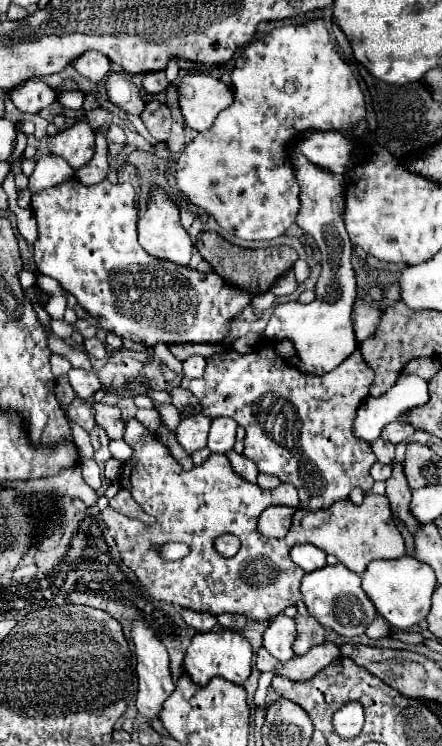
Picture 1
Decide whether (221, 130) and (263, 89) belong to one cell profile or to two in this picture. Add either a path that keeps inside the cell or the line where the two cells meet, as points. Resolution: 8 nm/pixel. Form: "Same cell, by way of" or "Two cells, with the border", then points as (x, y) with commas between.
Same cell, by way of (259, 92)

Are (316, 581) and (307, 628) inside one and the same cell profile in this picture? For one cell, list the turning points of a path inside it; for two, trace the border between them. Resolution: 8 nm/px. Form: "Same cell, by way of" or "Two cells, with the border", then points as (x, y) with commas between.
Two cells, with the border (302, 600), (306, 604), (309, 614), (312, 615), (312, 617), (315, 617), (318, 620), (318, 623), (321, 623), (326, 628), (327, 631)

